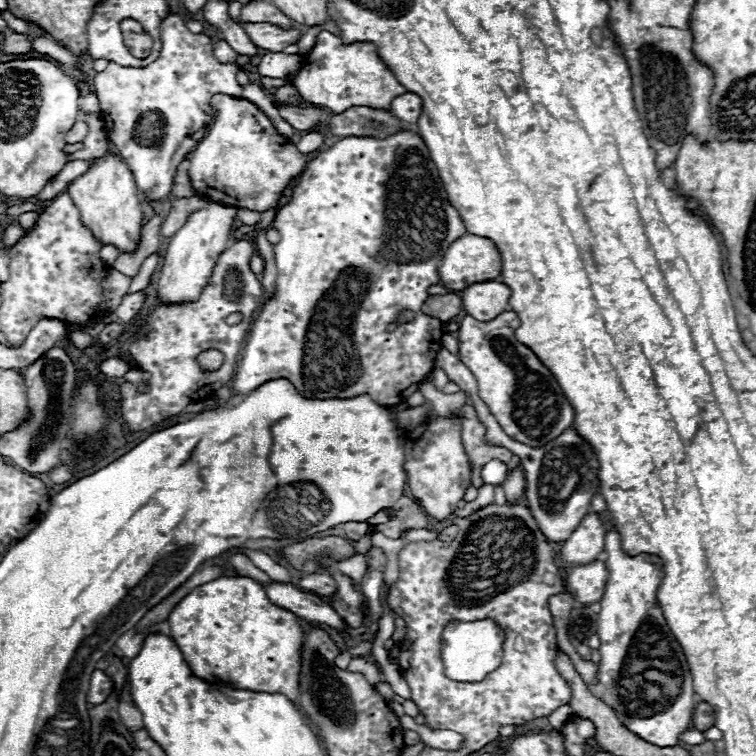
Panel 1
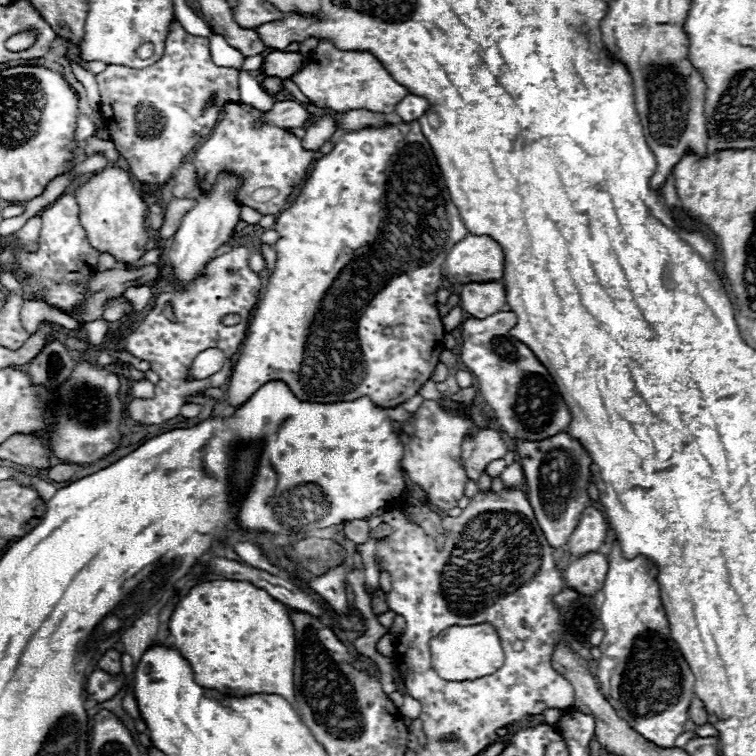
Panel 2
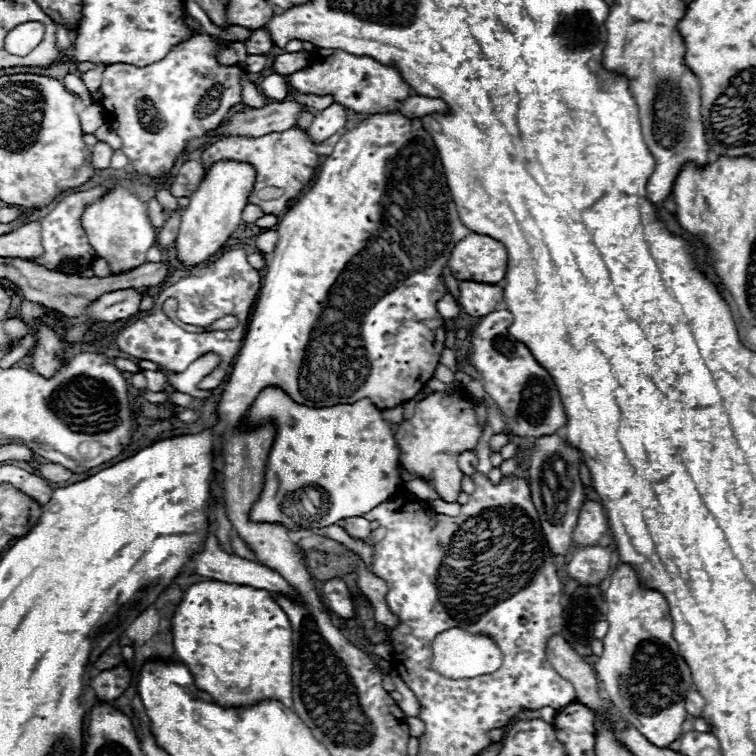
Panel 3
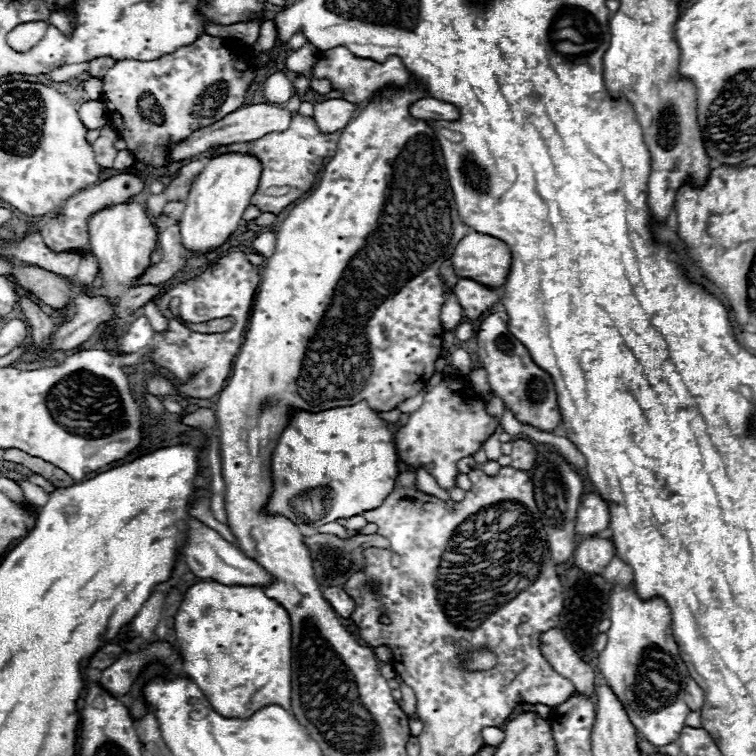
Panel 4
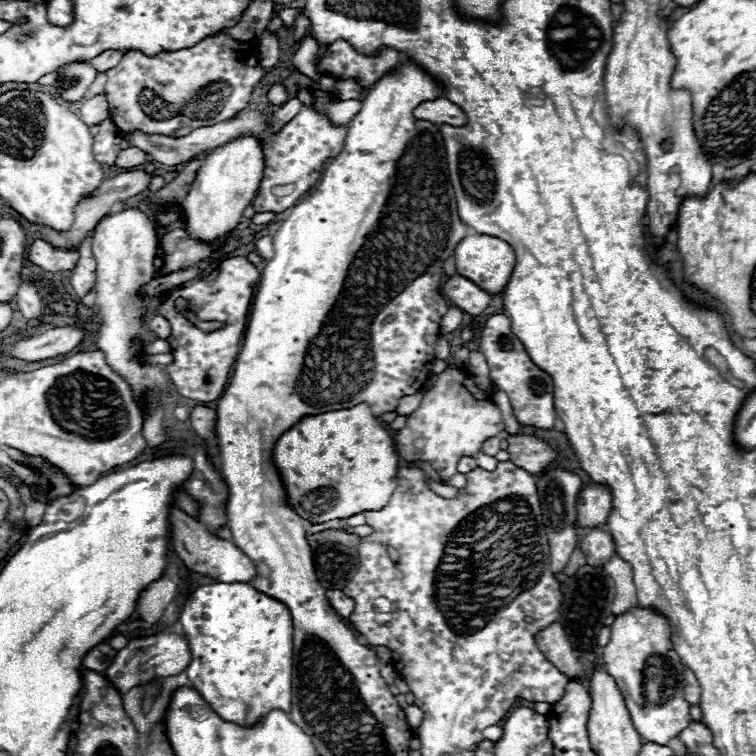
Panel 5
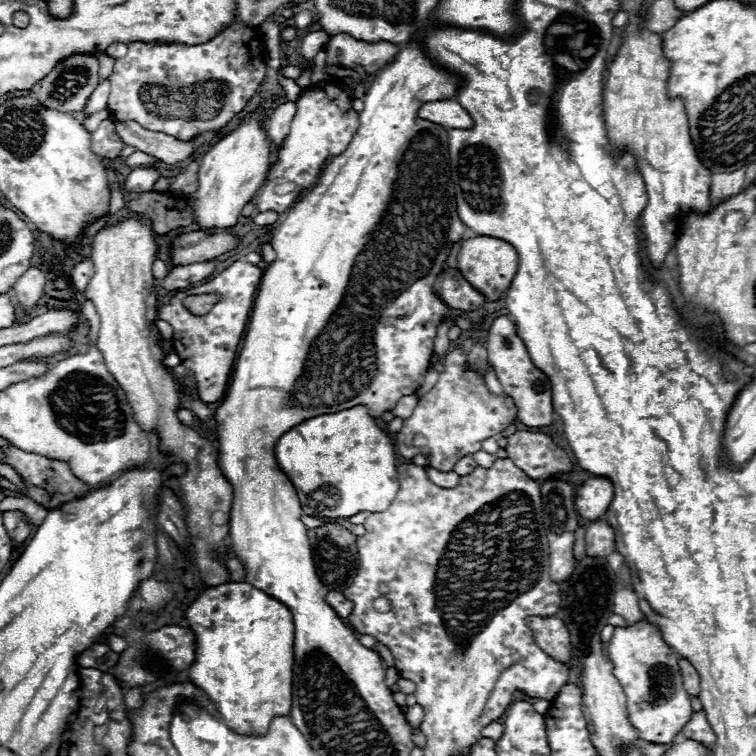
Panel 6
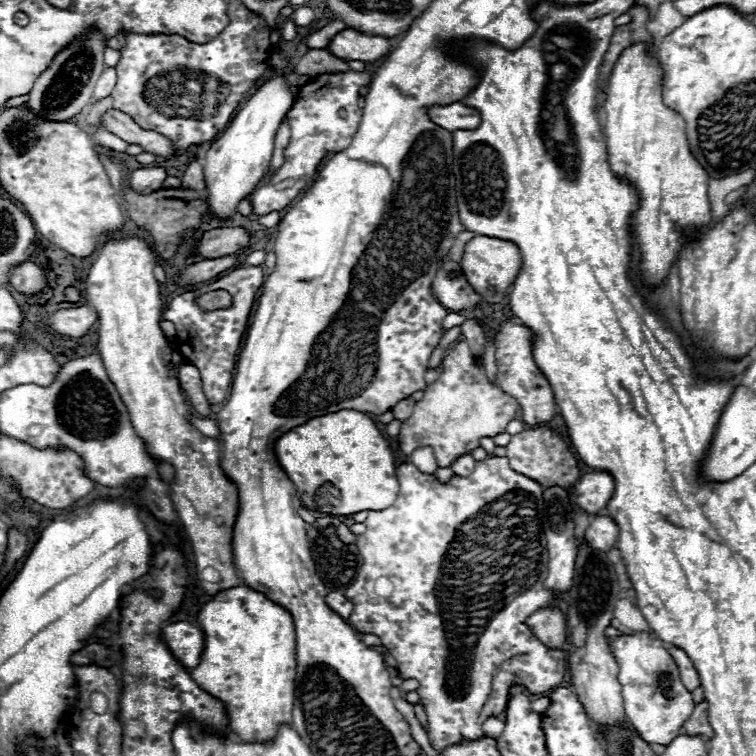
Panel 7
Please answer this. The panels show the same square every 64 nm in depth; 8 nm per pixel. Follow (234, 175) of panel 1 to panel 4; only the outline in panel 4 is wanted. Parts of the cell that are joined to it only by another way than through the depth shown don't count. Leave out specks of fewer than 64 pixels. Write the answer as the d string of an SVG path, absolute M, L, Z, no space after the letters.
M296 114L296 116L292 116L292 122L290 122L288 130L272 132L272 134L262 136L262 138L252 140L252 142L236 142L236 144L218 146L218 148L212 150L212 156L224 154L224 152L254 154L262 162L262 176L260 176L258 190L252 196L252 204L258 206L262 212L280 214L286 206L296 202L304 192L308 192L312 188L312 184L318 178L318 172L322 170L324 158L334 156L334 150L338 148L338 138L340 136L342 136L340 132L324 134L324 132L320 132L314 118Z

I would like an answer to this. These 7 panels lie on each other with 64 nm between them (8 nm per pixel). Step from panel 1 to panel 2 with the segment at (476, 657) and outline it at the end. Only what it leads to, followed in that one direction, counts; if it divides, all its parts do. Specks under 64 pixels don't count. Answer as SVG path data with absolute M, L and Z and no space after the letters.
M490 624L450 626L448 630L442 630L436 638L430 640L430 652L432 652L432 668L444 680L456 680L456 682L476 680L494 674L504 660L500 638Z

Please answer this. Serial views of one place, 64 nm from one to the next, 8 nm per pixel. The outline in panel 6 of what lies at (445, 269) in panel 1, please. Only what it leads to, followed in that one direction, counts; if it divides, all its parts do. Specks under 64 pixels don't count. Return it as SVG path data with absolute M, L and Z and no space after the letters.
M490 236L468 238L468 240L464 240L460 254L458 254L458 270L472 286L478 286L478 290L482 290L482 294L486 294L486 300L496 302L506 294L506 290L518 270L518 252L500 238L490 238Z

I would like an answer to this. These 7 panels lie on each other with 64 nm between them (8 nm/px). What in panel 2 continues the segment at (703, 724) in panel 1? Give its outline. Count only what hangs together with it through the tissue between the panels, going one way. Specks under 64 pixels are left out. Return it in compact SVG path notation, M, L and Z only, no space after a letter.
M698 696L692 698L688 714L690 714L690 718L692 718L696 724L706 724L706 722L708 722L708 712L706 712L706 708L704 708L704 702L702 702Z

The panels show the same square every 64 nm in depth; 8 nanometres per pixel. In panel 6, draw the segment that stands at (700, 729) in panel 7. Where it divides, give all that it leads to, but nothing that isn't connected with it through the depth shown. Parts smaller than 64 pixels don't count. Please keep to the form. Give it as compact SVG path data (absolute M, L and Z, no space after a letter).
M702 708L700 712L694 712L694 714L692 714L690 722L682 728L680 736L682 736L682 738L696 740L696 742L702 742L706 748L712 748L712 744L714 744L716 738L714 738L714 732L712 732L710 724L706 722L706 712L704 712L704 708Z

